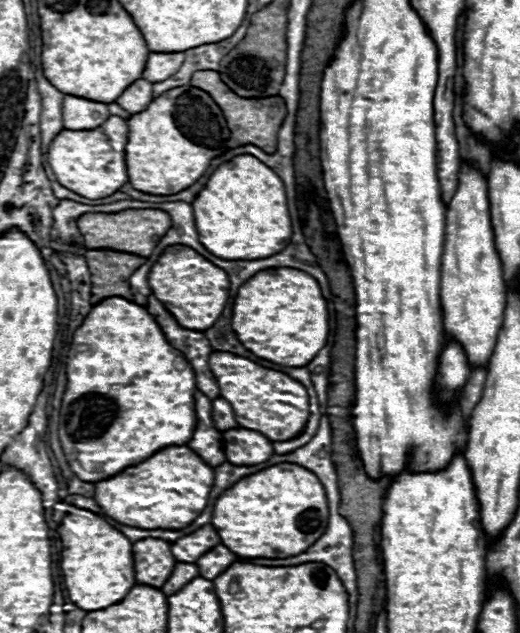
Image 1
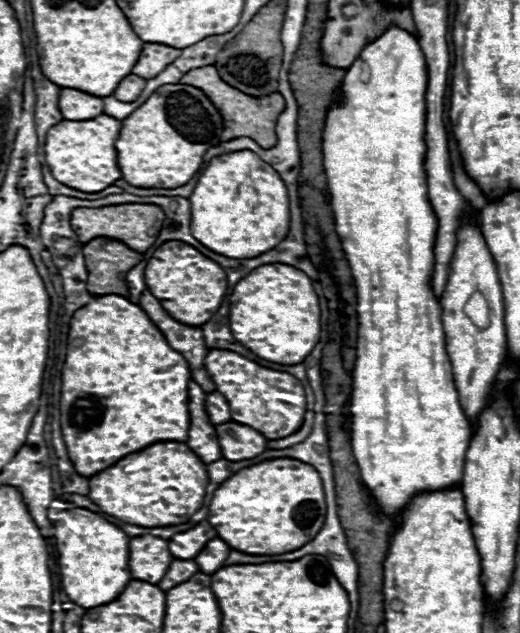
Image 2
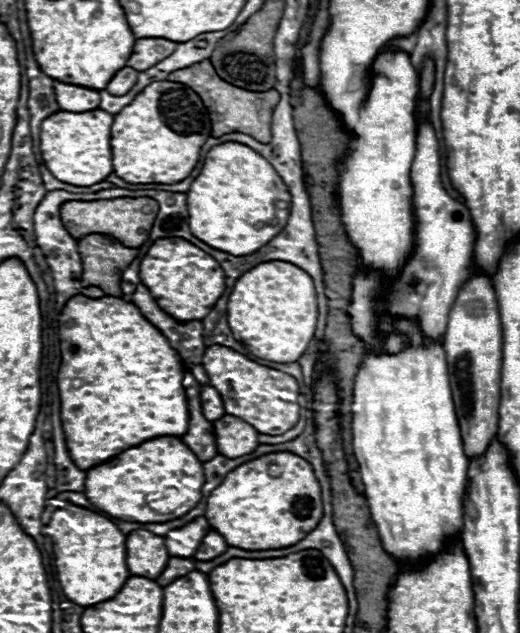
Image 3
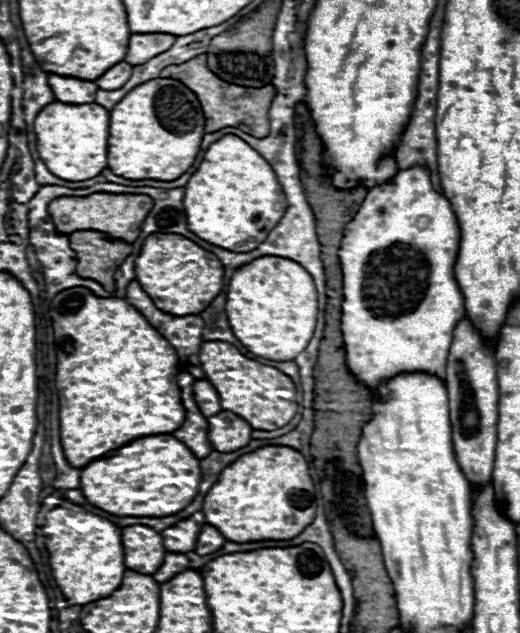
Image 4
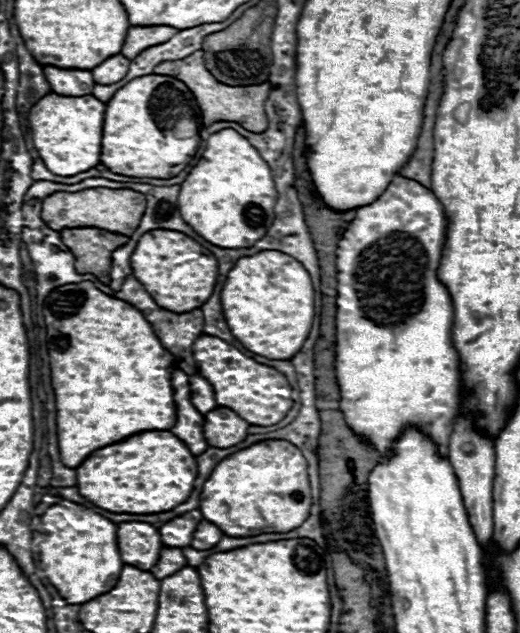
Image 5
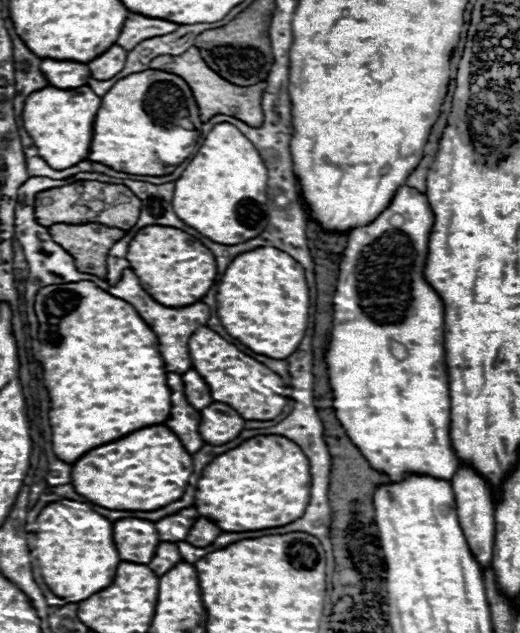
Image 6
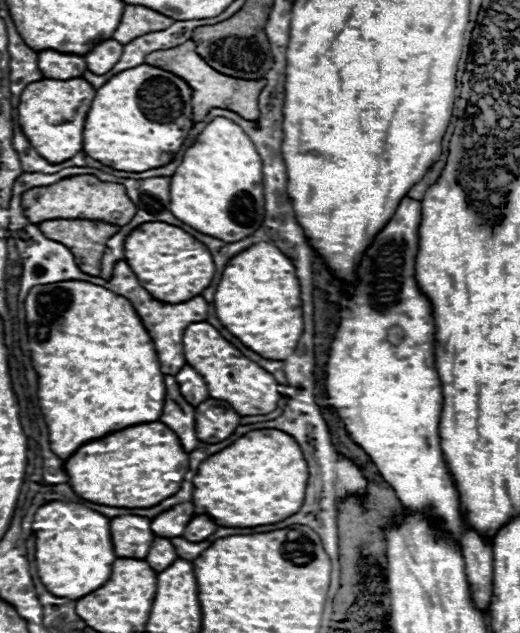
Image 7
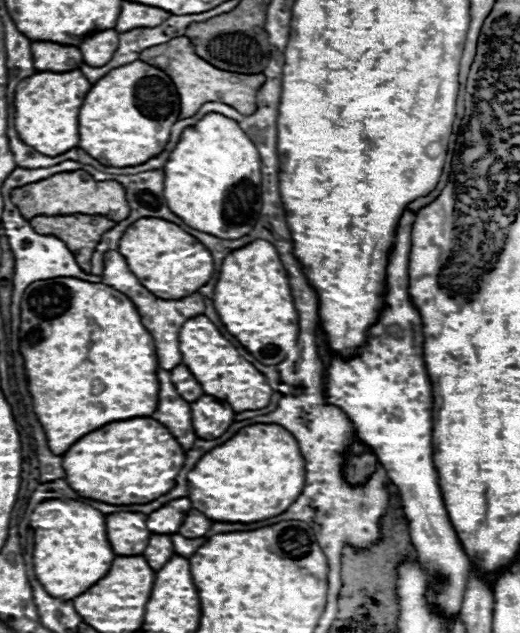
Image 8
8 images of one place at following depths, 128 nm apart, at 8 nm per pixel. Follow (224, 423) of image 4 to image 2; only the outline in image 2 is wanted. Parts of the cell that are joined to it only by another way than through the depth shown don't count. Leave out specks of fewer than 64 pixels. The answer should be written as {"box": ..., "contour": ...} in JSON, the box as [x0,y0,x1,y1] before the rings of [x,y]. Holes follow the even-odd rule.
{"box":[218,424,268,462],"contour":[[[218,424],[218,444],[222,448],[222,458],[230,462],[250,460],[260,456],[268,446],[266,438],[260,432],[254,432],[254,428],[246,428],[244,424]]]}

